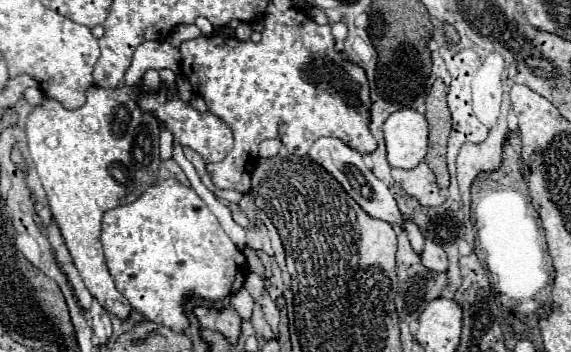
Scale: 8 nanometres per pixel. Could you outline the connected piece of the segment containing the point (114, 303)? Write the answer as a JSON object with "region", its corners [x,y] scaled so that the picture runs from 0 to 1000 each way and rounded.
{"region":[[[161,241],[147,304],[119,315],[102,287],[77,276],[46,349],[49,435],[77,526],[88,599],[109,673],[116,673],[126,741],[154,827],[189,889],[214,912],[224,906],[231,866],[200,815],[172,656],[175,622],[189,594],[207,588],[224,548],[252,548],[277,497],[280,361],[270,332],[249,327],[238,276],[242,259],[231,247],[179,253]]]}

